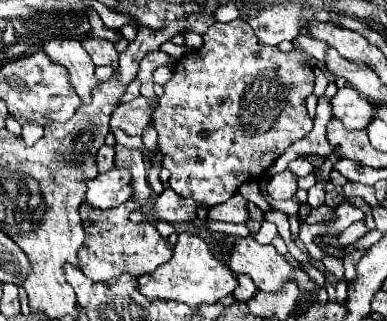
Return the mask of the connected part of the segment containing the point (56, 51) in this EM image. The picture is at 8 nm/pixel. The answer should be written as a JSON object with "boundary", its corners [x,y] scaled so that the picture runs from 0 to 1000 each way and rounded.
{"boundary":[[[137,121],[116,128],[106,140],[116,171],[137,196],[158,196],[178,215],[183,265],[204,290],[214,321],[235,315],[235,277],[240,265],[256,265],[256,246],[245,240],[245,202],[230,184],[230,165],[209,146],[199,121]]]}

